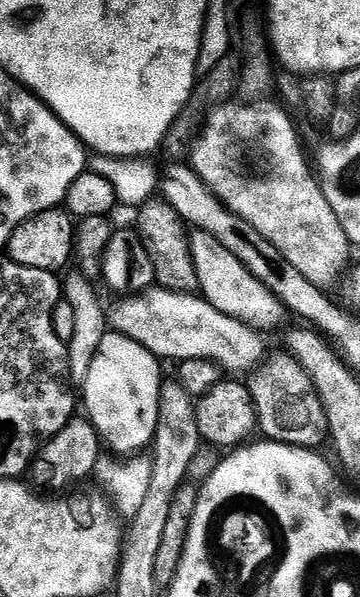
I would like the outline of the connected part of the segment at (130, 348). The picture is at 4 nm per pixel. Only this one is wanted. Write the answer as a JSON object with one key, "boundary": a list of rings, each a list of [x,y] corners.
{"boundary":[[[107,330],[101,338],[101,342],[98,346],[98,350],[96,355],[94,356],[94,360],[90,364],[90,370],[84,373],[83,380],[85,380],[85,386],[83,388],[83,396],[81,392],[81,400],[85,402],[85,408],[87,411],[86,415],[89,417],[90,421],[93,423],[97,433],[102,438],[102,441],[108,446],[111,445],[119,450],[121,450],[125,454],[129,454],[135,450],[139,450],[143,447],[145,449],[154,441],[155,432],[158,424],[158,416],[159,416],[159,406],[160,406],[160,396],[161,389],[163,385],[163,378],[161,378],[161,368],[160,361],[158,358],[148,350],[144,348],[140,343],[137,343],[133,339],[129,339],[127,336],[120,334],[114,330]]]}

